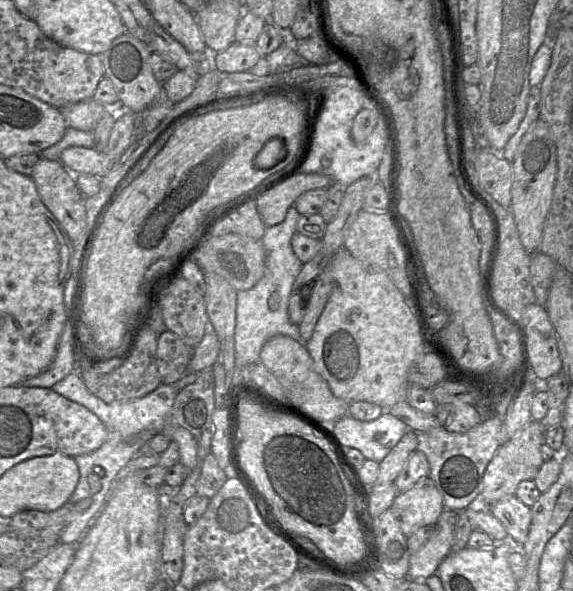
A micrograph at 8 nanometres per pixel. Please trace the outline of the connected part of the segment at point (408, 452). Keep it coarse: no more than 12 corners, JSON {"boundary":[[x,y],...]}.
{"boundary":[[409,430],[380,462],[374,484],[393,483],[417,450]]}

